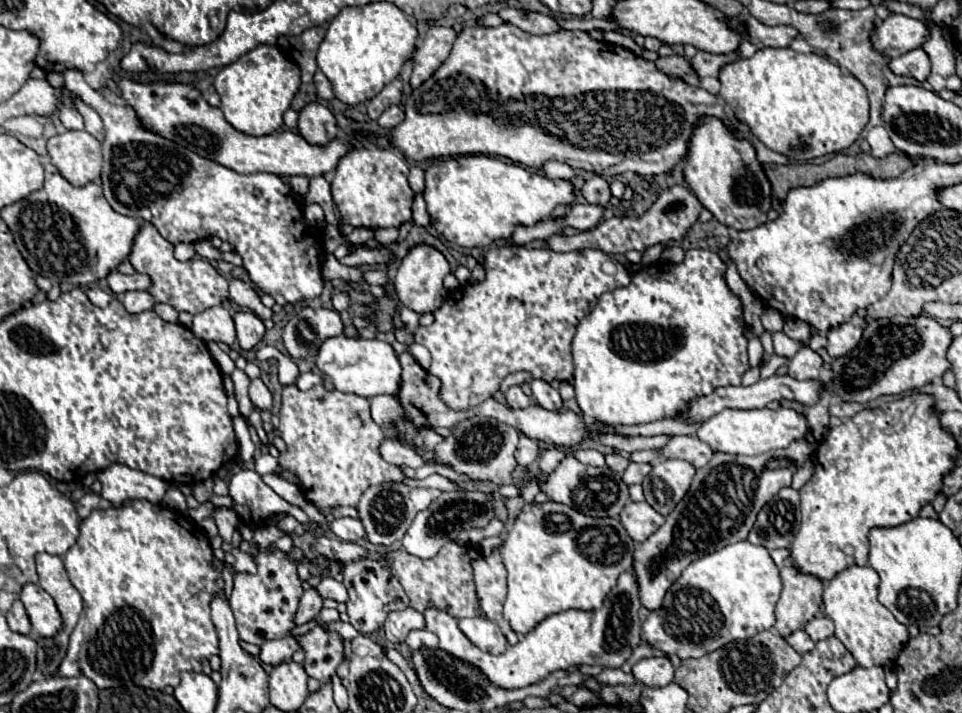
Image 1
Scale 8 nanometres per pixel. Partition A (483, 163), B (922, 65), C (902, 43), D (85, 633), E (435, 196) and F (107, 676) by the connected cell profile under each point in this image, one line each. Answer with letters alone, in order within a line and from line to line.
A E
B
C
D F

